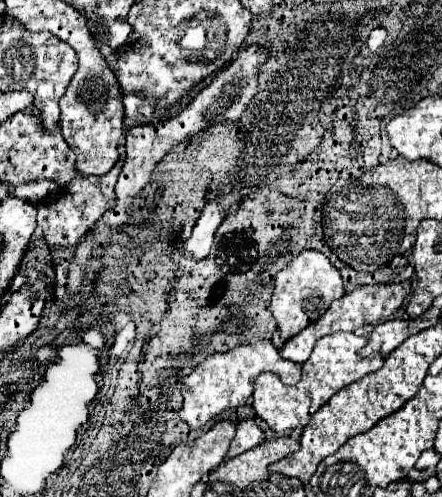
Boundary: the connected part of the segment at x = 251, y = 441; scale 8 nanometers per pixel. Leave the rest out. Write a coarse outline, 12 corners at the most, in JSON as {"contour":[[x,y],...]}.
{"contour":[[254,419],[236,425],[226,459],[234,459],[264,441]]}

